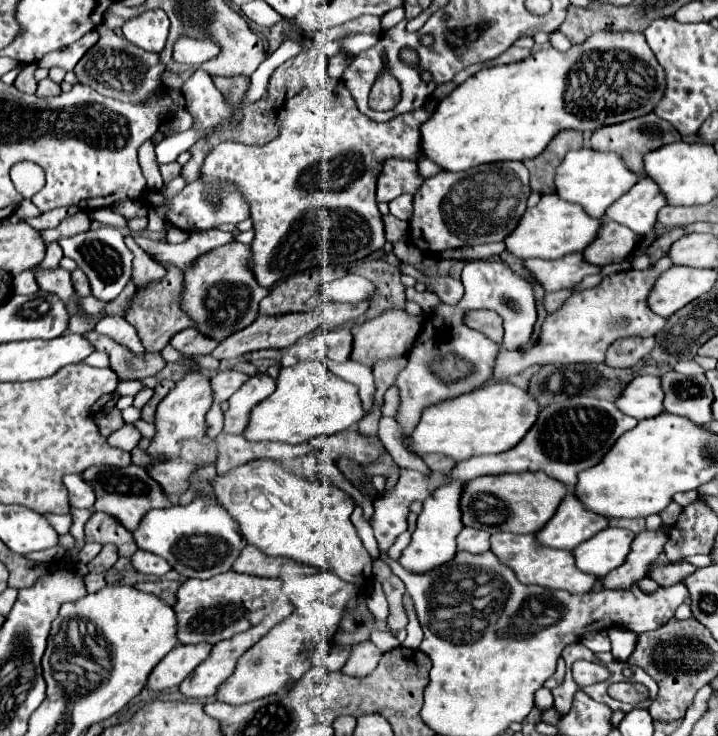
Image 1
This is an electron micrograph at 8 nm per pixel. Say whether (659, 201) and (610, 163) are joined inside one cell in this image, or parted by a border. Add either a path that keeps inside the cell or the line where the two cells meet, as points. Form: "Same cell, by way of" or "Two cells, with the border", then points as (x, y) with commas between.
Two cells, with the border (604, 217), (607, 208), (610, 208), (619, 198), (627, 195), (629, 190), (640, 180), (640, 177)

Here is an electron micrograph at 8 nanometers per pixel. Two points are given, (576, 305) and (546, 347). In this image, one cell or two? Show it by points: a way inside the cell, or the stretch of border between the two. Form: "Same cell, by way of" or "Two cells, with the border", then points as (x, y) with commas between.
Same cell, by way of (551, 350)

